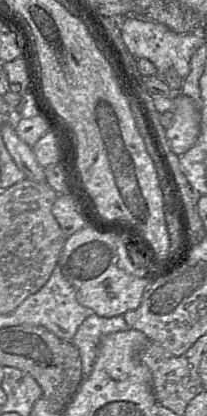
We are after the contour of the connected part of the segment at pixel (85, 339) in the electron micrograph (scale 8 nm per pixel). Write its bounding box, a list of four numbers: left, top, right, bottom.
[72,313,129,379]

